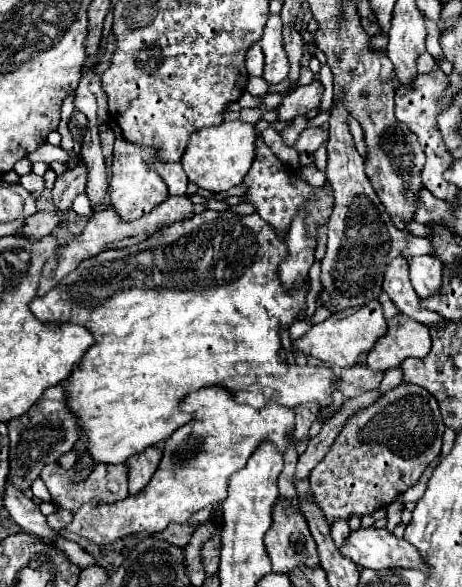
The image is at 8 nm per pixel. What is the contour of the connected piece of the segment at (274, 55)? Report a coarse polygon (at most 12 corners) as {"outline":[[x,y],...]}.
{"outline":[[271,16],[261,48],[263,78],[279,84],[289,74],[281,44],[281,18]]}

